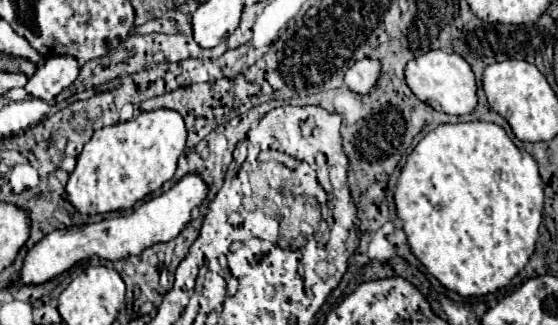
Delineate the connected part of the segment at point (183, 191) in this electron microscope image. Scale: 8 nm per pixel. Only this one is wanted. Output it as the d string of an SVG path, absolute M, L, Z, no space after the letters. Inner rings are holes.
M190 172L184 178L180 178L170 190L146 200L144 204L140 204L128 214L120 214L120 216L102 220L98 224L84 224L84 226L54 230L48 236L44 236L26 254L24 266L18 274L18 284L42 284L66 272L76 262L90 258L94 254L104 260L122 260L126 256L140 254L152 244L170 242L184 230L184 226L192 220L192 210L198 208L206 198L208 198L208 184L198 172Z

